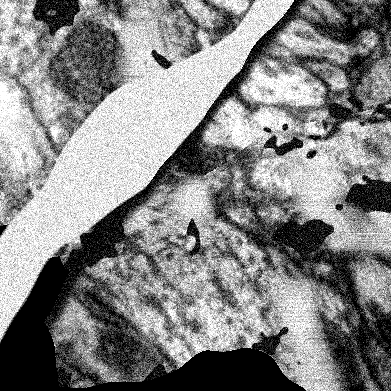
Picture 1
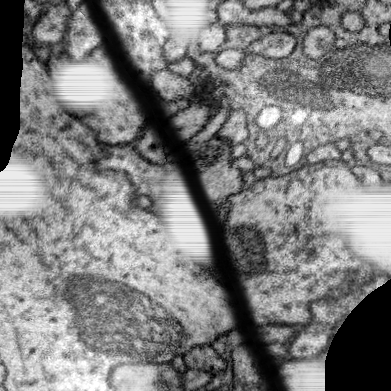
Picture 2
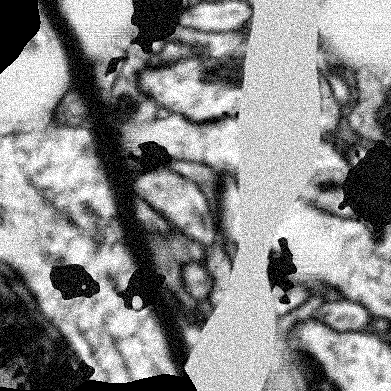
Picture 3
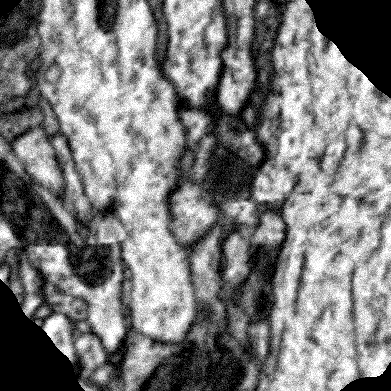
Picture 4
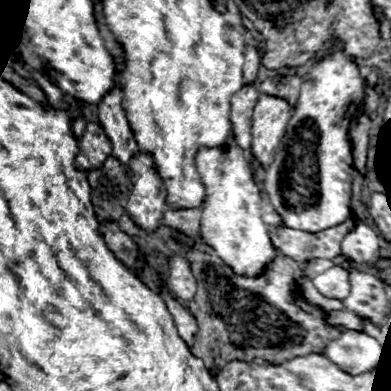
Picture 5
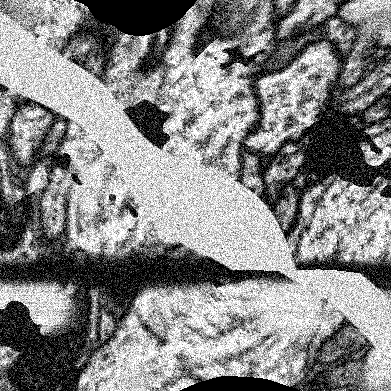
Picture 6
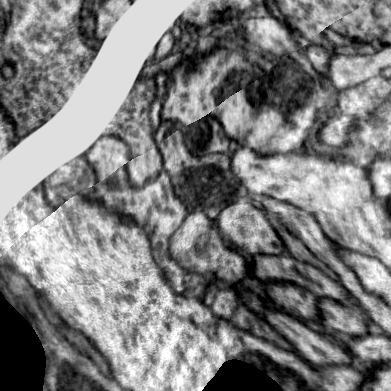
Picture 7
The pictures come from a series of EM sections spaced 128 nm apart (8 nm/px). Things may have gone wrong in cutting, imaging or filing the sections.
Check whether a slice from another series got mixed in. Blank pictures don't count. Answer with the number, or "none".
2

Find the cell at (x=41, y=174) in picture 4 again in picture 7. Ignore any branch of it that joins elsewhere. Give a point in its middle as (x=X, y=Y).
(x=267, y=101)

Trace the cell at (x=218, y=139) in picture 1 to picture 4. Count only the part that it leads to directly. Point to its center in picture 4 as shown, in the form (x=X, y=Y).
(x=163, y=306)

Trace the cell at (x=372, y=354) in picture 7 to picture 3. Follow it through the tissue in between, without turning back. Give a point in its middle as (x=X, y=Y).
(x=345, y=316)

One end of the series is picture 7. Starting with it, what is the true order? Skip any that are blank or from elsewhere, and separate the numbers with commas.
7, 3, 1, 5, 4, 6

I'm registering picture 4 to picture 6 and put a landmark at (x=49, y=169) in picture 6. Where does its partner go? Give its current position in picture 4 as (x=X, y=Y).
(x=67, y=164)

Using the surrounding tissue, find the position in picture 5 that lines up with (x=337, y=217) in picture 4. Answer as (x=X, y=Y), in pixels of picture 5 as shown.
(x=55, y=273)

